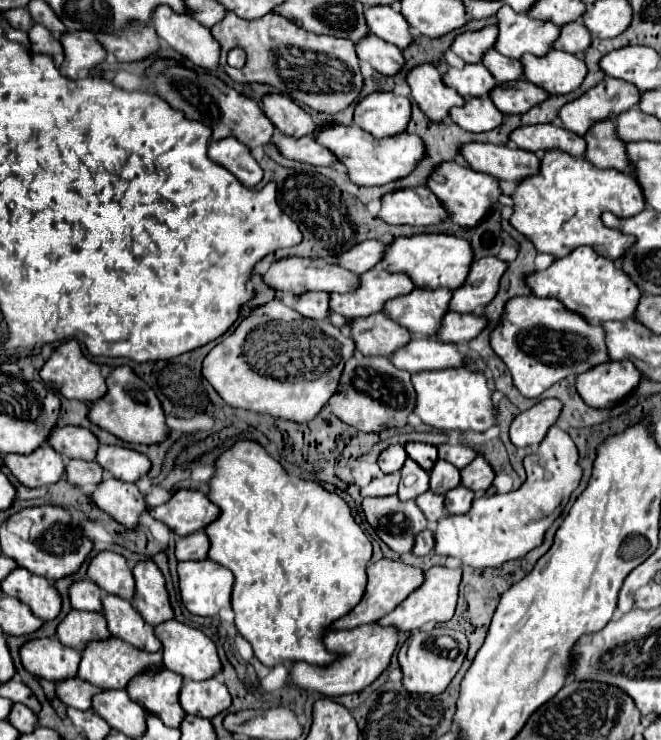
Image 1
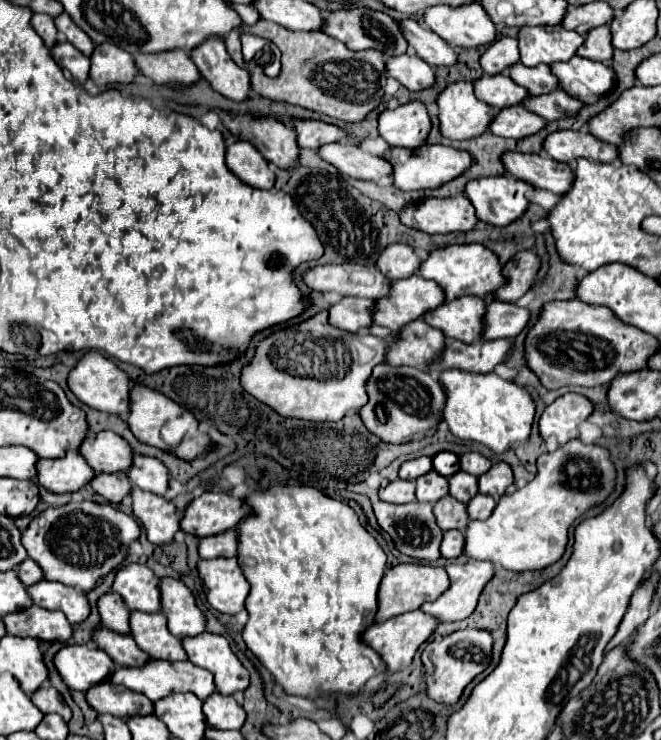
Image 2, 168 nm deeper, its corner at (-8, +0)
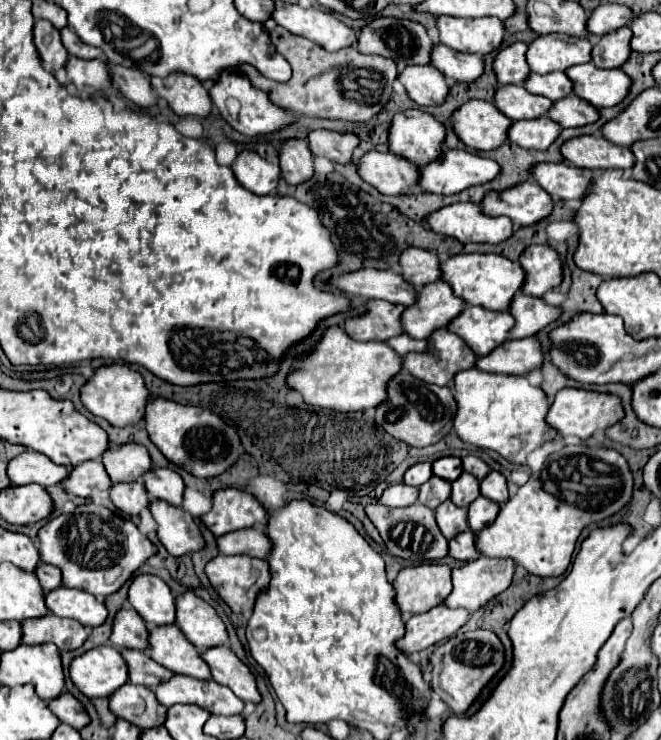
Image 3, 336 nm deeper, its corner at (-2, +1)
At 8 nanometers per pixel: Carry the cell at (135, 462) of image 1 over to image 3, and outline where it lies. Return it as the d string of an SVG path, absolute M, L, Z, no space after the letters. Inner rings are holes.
M163 467L153 469L153 473L147 473L143 477L143 485L145 485L149 497L163 499L171 505L181 503L183 489L185 489L183 479L179 477L179 473L175 473L173 469L163 469Z

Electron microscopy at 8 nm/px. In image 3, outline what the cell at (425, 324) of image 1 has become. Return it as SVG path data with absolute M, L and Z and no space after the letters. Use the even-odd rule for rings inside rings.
M479 305L465 307L461 317L455 317L447 325L447 329L451 333L457 333L479 357L491 353L497 345L501 345L509 337L511 327L511 313L489 313L489 309L481 309Z

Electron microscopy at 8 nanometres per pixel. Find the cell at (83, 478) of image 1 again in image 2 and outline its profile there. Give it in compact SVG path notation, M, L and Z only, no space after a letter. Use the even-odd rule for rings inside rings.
M99 474L95 476L95 482L91 482L91 488L111 504L121 504L121 500L131 494L131 482L127 474Z

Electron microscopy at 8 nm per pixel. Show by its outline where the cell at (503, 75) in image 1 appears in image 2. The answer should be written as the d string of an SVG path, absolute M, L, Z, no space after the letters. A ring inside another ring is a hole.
M519 62L519 64L511 66L509 76L511 76L511 80L517 82L519 86L527 88L533 96L549 94L549 92L553 92L553 90L559 88L557 76L551 72L549 66L535 66L535 68L529 68L529 66L523 66L523 64Z

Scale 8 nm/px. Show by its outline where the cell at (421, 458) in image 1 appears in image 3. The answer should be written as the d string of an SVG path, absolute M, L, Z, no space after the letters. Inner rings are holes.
M441 457L441 459L433 461L433 473L441 479L455 481L461 475L461 471L463 471L463 467L461 467L459 457Z

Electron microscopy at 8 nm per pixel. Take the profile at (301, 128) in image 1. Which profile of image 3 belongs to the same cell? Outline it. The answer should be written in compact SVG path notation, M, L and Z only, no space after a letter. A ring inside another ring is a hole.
M317 129L307 135L309 149L313 155L325 157L337 163L349 163L353 157L353 149L359 145L359 139L353 133L337 133Z

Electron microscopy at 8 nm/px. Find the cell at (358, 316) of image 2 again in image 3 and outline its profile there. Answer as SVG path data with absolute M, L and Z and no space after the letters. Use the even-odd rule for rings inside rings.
M367 301L365 313L345 319L343 331L357 341L387 341L393 335L403 333L399 315L405 305L395 305L389 301Z

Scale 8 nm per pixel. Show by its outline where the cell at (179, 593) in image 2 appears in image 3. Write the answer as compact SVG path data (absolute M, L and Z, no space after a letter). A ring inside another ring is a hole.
M185 591L175 597L177 627L197 647L207 649L227 643L227 631L215 609L199 599L193 591Z

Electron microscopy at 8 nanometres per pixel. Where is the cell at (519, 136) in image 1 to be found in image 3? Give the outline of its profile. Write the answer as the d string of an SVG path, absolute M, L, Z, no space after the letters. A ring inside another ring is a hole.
M581 135L561 145L561 155L575 167L587 169L629 169L633 153L629 147L617 147L601 135Z

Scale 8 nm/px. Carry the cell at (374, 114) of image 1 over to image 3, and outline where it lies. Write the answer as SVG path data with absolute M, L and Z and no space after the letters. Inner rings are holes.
M407 109L393 117L387 147L391 153L415 165L427 165L441 155L443 139L445 127L435 121L433 115L419 109Z

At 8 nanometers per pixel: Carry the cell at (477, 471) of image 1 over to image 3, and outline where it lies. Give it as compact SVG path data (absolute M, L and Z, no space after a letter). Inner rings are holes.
M489 471L487 477L481 481L481 495L495 503L505 503L509 497L505 477L499 471Z

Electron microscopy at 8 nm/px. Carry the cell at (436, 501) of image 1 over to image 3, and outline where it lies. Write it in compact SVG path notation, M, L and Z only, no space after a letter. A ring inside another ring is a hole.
M449 499L443 501L435 509L435 519L437 519L437 525L439 525L441 533L445 535L445 539L453 539L455 535L459 535L465 529L469 529L467 511L461 509L461 507L455 507Z

